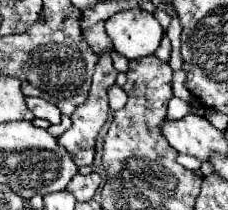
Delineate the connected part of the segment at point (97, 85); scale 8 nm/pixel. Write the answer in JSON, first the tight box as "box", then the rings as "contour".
{"box":[58,49,116,165],"contour":[[[112,49],[104,51],[100,55],[100,61],[94,69],[94,81],[92,81],[92,87],[90,87],[90,95],[86,97],[86,101],[72,113],[72,127],[58,137],[58,143],[68,151],[68,155],[72,157],[72,161],[76,165],[92,165],[94,161],[94,153],[96,153],[96,137],[98,137],[98,131],[102,129],[102,125],[106,123],[108,119],[108,89],[114,85],[116,81],[116,69],[112,67]]]}

